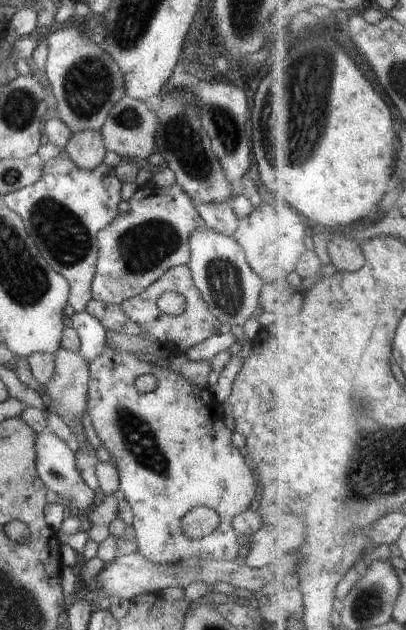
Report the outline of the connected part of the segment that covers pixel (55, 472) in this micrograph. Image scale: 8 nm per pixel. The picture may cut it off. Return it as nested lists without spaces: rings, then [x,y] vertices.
[[[46,430],[36,437],[36,462],[38,476],[46,485],[47,489],[56,492],[60,501],[68,504],[68,506],[77,507],[85,510],[98,502],[98,495],[82,480],[80,473],[76,468],[75,452],[73,452],[60,437]]]

